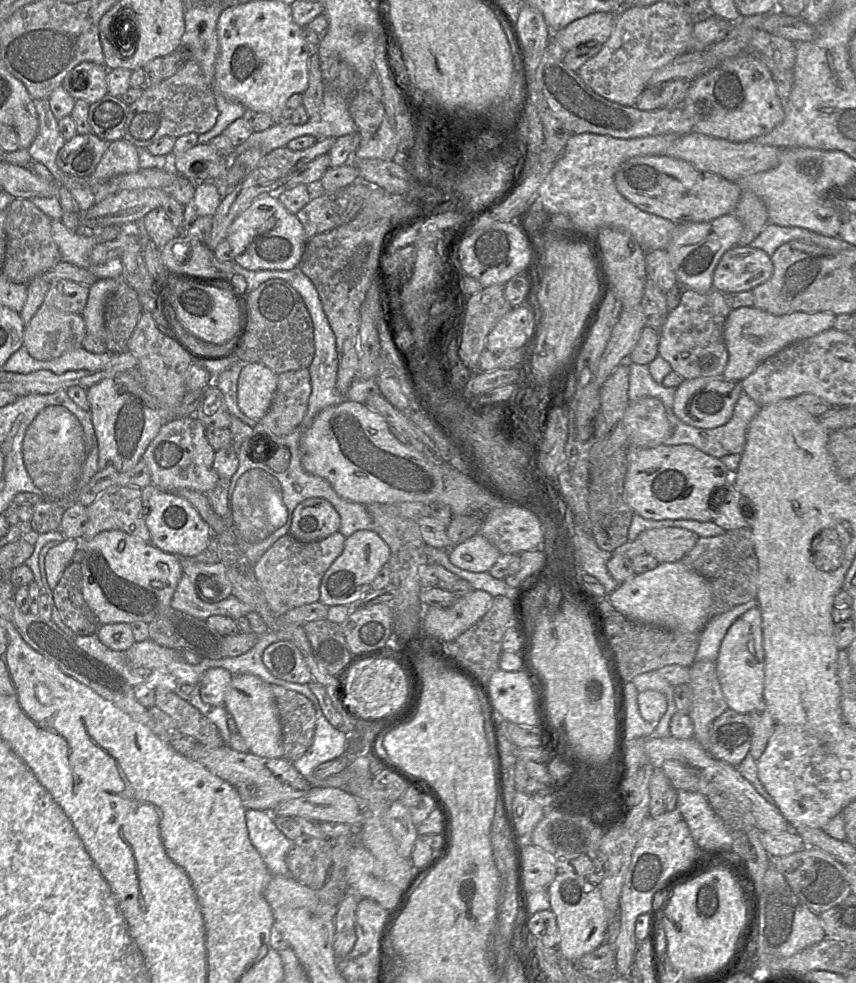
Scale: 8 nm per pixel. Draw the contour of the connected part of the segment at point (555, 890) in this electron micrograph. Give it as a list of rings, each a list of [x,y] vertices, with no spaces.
[[[575,871],[558,873],[547,888],[550,910],[554,913],[559,929],[558,948],[564,958],[574,962],[605,942],[608,929],[608,912],[598,887],[587,882]]]

